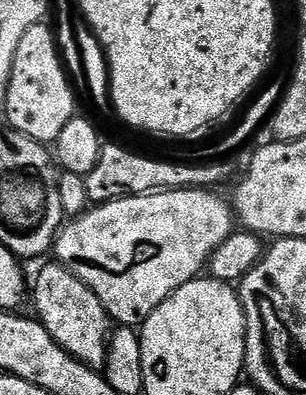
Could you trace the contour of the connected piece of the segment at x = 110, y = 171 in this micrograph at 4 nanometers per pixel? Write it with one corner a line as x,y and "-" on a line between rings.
108,143
101,148
99,161
94,171
85,176
85,181
89,202
97,205
116,201
118,198
140,196
169,189
208,189
216,187
212,185
228,182
233,176
234,179
235,175
235,166
219,166
218,169
208,169
208,171
184,171
178,167
154,165
148,161
140,161
136,157
130,157
121,145

